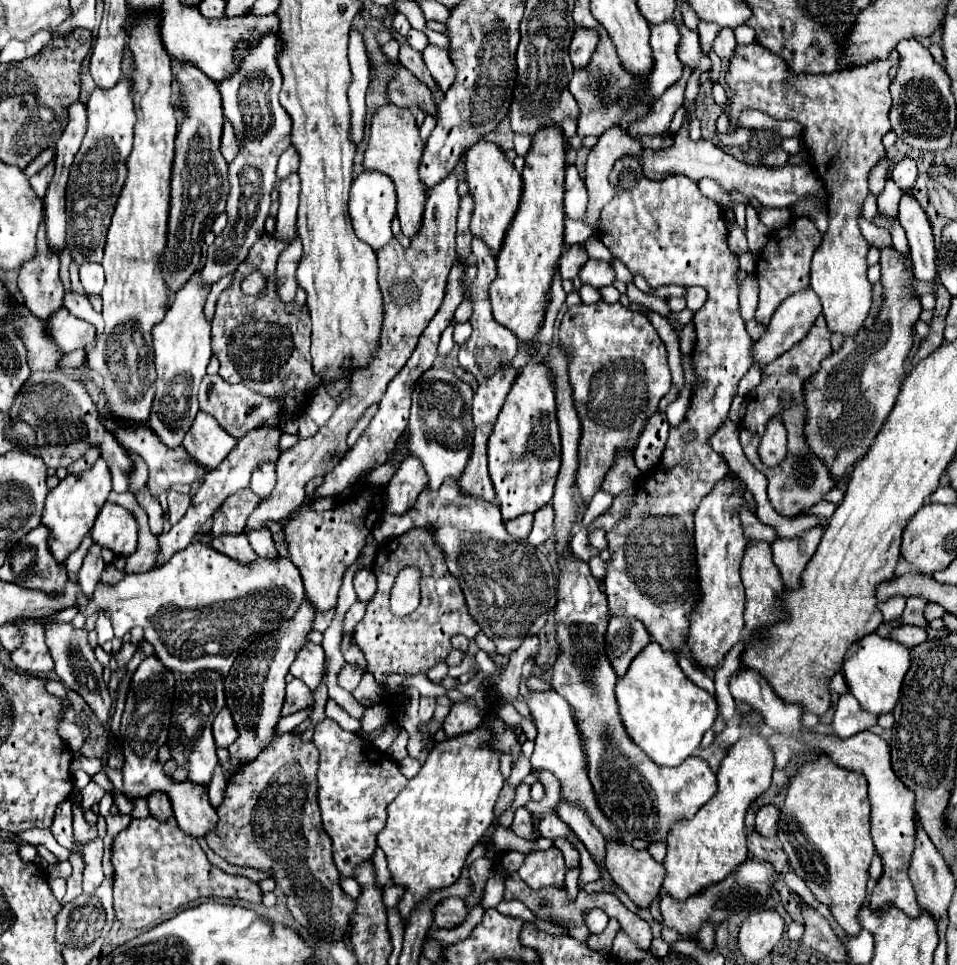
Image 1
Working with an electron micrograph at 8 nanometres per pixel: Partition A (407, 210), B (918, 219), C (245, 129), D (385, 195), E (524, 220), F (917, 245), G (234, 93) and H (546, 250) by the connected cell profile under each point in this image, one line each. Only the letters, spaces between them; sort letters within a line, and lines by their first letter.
A
B F
C G
D
E H

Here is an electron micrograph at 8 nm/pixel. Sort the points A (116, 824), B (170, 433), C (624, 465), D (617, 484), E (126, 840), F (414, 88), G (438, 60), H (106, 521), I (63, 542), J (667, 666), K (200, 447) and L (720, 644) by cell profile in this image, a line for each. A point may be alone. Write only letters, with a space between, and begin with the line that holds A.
A
B
C D
E
F
G
H
I
J
K
L

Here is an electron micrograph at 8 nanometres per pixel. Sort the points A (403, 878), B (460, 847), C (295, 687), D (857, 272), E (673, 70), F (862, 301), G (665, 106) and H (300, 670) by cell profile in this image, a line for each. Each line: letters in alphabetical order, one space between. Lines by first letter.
A B
C
D F
E
G
H

